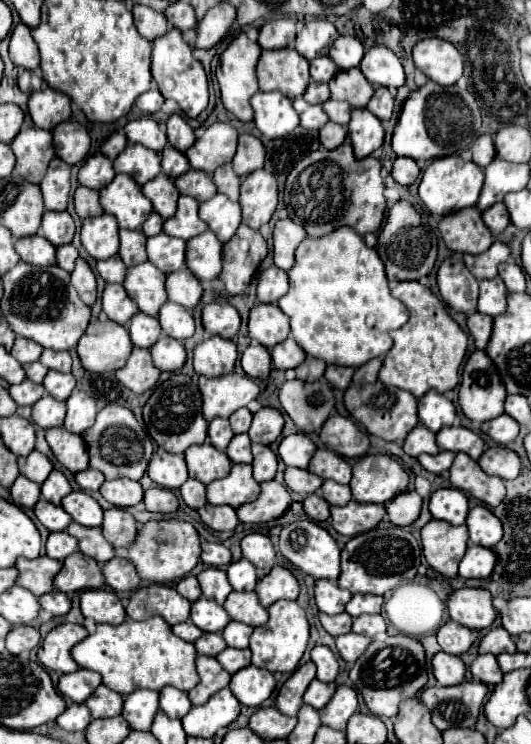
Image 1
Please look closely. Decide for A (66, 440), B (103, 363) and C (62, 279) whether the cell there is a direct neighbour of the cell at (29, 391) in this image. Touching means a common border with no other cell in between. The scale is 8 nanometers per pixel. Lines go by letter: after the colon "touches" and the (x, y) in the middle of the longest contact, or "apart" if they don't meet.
A: apart
B: apart
C: apart

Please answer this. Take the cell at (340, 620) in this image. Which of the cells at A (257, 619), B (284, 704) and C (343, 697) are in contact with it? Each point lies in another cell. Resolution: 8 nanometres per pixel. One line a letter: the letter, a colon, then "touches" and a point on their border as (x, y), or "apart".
A: apart
B: apart
C: apart

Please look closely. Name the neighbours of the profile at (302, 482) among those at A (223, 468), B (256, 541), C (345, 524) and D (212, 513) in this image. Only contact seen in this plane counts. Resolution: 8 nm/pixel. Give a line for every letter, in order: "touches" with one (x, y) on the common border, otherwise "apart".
A: apart
B: apart
C: apart
D: apart

